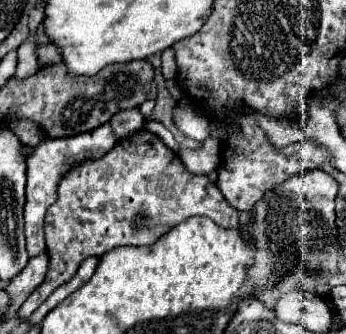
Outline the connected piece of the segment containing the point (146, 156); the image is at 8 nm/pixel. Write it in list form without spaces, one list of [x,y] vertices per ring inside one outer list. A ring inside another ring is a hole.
[[[139,130],[137,134],[121,140],[111,152],[107,152],[101,158],[77,164],[59,180],[57,202],[49,206],[45,216],[45,240],[49,256],[47,276],[23,302],[23,306],[19,308],[19,316],[29,318],[55,288],[69,282],[77,274],[77,268],[85,258],[101,256],[115,246],[151,246],[163,234],[167,234],[171,228],[175,228],[191,216],[211,218],[215,224],[223,228],[241,228],[239,214],[227,204],[219,188],[213,182],[209,182],[207,176],[189,172],[185,164],[179,160],[179,156],[171,148],[163,146],[163,142],[147,130]]]

